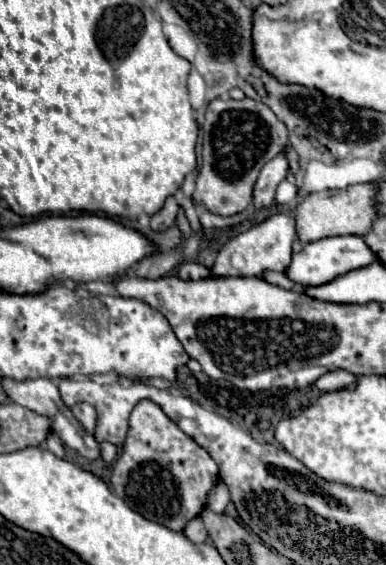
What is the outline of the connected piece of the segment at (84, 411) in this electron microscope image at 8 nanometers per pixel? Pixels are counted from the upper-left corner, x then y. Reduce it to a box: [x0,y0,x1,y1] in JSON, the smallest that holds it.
[71,403,95,433]

